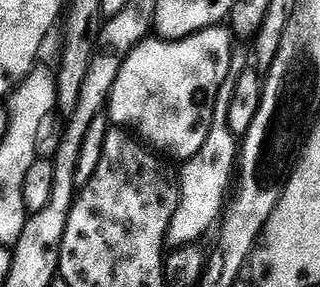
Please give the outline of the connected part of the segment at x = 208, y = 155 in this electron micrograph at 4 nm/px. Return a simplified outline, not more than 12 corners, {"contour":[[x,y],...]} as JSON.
{"contour":[[235,49],[208,140],[180,170],[166,241],[197,243],[219,221],[236,170],[228,108],[246,54]]}

